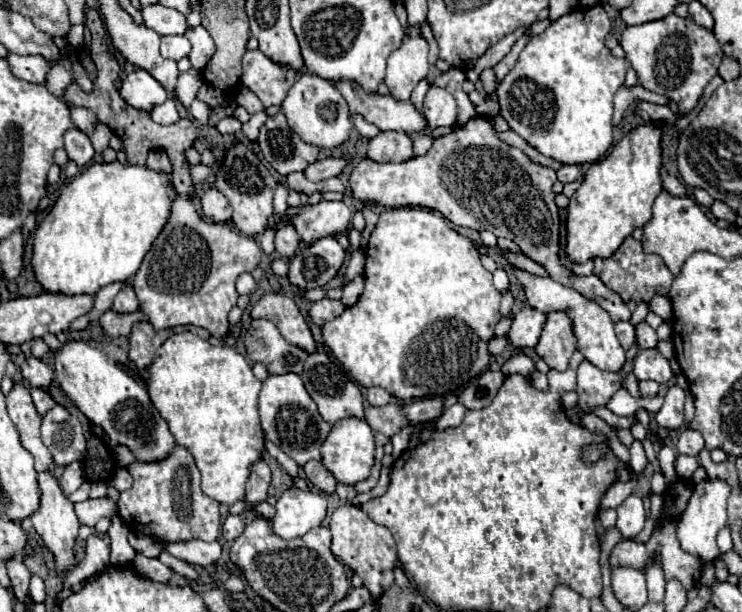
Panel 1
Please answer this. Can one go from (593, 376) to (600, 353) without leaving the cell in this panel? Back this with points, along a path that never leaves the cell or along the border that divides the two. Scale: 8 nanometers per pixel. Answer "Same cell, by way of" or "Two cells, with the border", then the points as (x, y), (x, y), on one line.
Two cells, with the border (584, 360), (590, 361), (593, 365), (595, 365), (595, 367), (599, 367), (599, 369), (614, 371), (615, 373), (623, 373)

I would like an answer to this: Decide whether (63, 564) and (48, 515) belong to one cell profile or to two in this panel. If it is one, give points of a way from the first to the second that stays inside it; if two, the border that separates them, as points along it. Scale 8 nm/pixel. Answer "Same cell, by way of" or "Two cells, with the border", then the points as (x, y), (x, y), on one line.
Same cell, by way of (50, 540)

